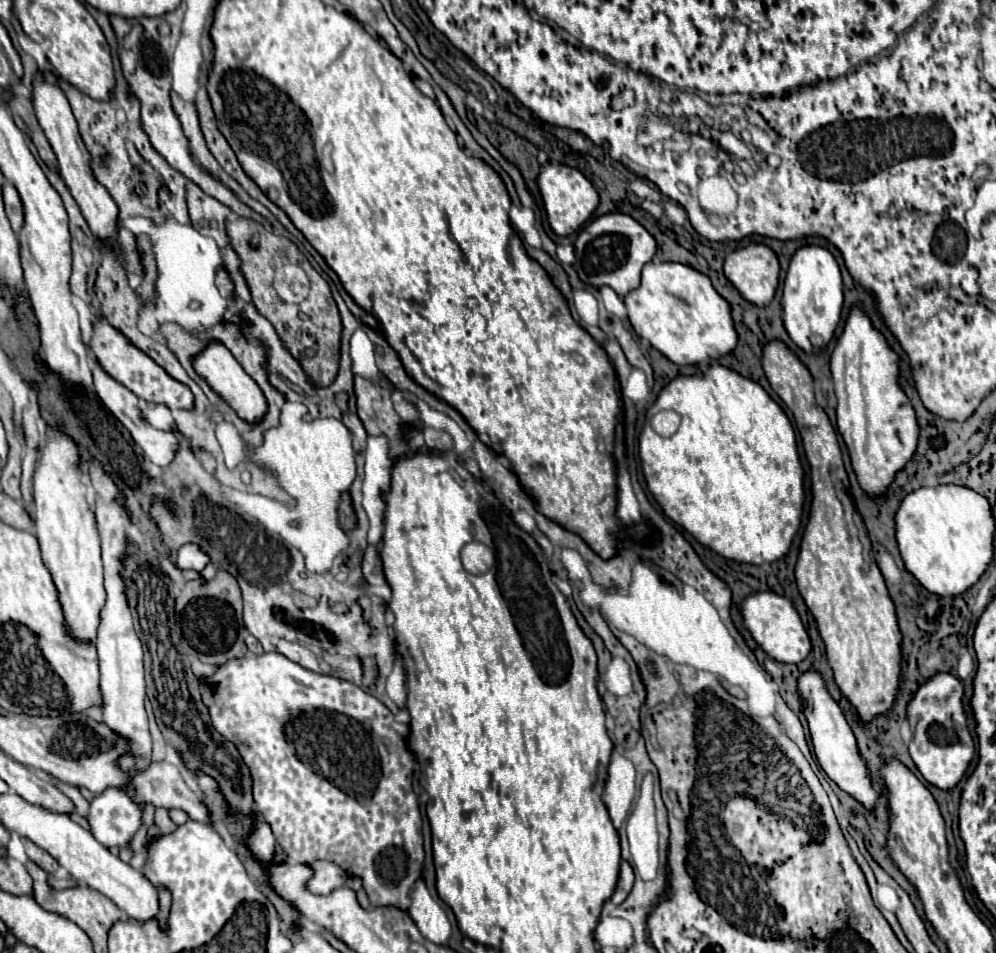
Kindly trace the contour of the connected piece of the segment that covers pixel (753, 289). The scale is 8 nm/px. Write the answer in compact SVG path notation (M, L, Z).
M750 242L726 256L724 274L752 304L766 306L778 286L778 256L762 242Z

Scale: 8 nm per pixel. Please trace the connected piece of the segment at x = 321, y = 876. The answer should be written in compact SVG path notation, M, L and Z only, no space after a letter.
M306 862L306 866L312 870L312 876L308 880L308 890L318 896L326 896L332 890L338 890L346 884L348 876L340 866L332 862Z

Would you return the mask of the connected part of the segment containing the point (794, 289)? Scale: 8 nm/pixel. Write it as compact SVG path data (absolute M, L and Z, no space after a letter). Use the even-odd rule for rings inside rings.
M806 244L794 252L784 282L782 302L784 326L804 352L816 352L832 340L842 312L842 274L828 248Z

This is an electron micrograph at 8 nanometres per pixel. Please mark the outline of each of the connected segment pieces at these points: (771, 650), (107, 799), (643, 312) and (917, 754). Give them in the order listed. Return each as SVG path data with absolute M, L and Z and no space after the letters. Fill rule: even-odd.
M756 592L742 602L742 616L744 616L746 628L752 630L754 640L774 660L796 664L796 662L802 662L804 658L808 658L808 654L812 650L812 642L810 642L810 636L800 620L796 608L792 606L792 602L788 598L772 594L772 592Z
M108 788L96 796L88 812L90 834L106 848L124 846L140 826L140 806L124 790Z
M648 262L642 270L642 284L640 288L632 290L624 298L628 318L636 334L648 340L658 352L662 352L668 360L682 366L710 366L714 360L730 354L738 344L738 332L732 320L732 306L730 302L716 294L712 280L698 270L692 270L688 264L680 262Z
M936 674L918 688L916 696L908 704L908 720L914 732L914 738L908 746L910 756L924 780L940 790L952 790L964 778L976 752L962 698L964 686L956 676Z

